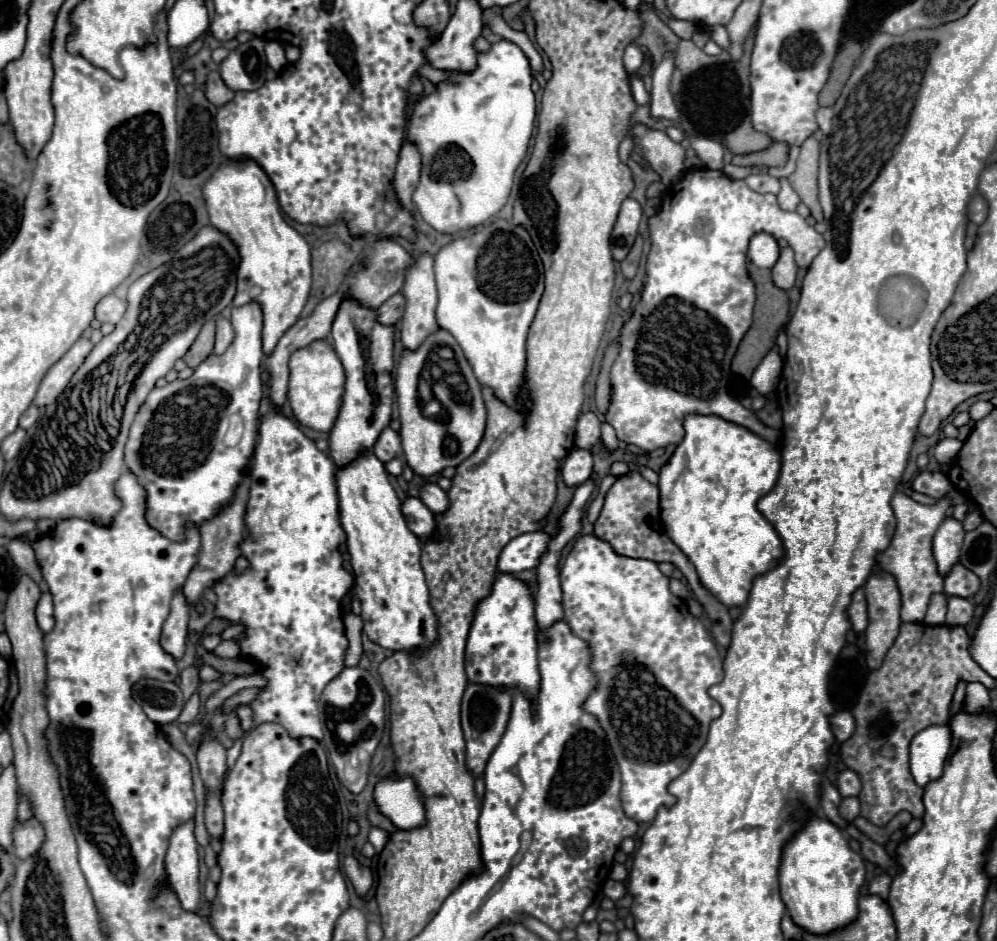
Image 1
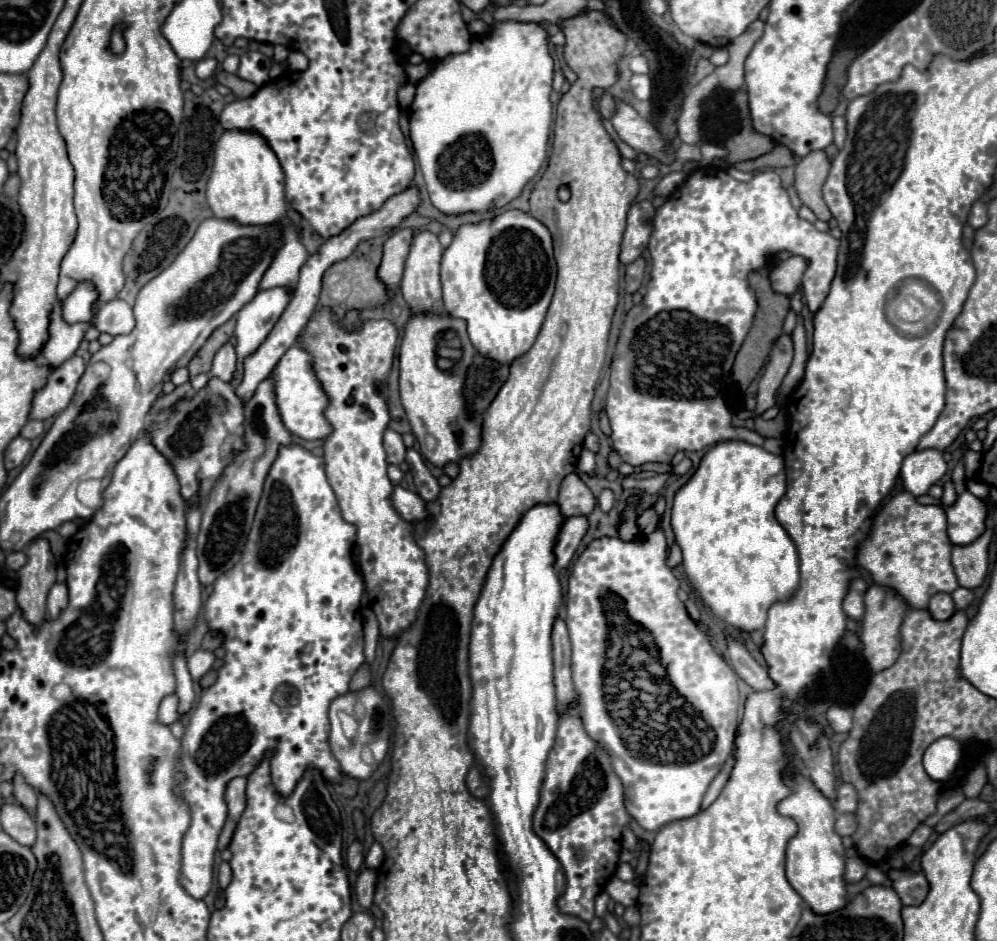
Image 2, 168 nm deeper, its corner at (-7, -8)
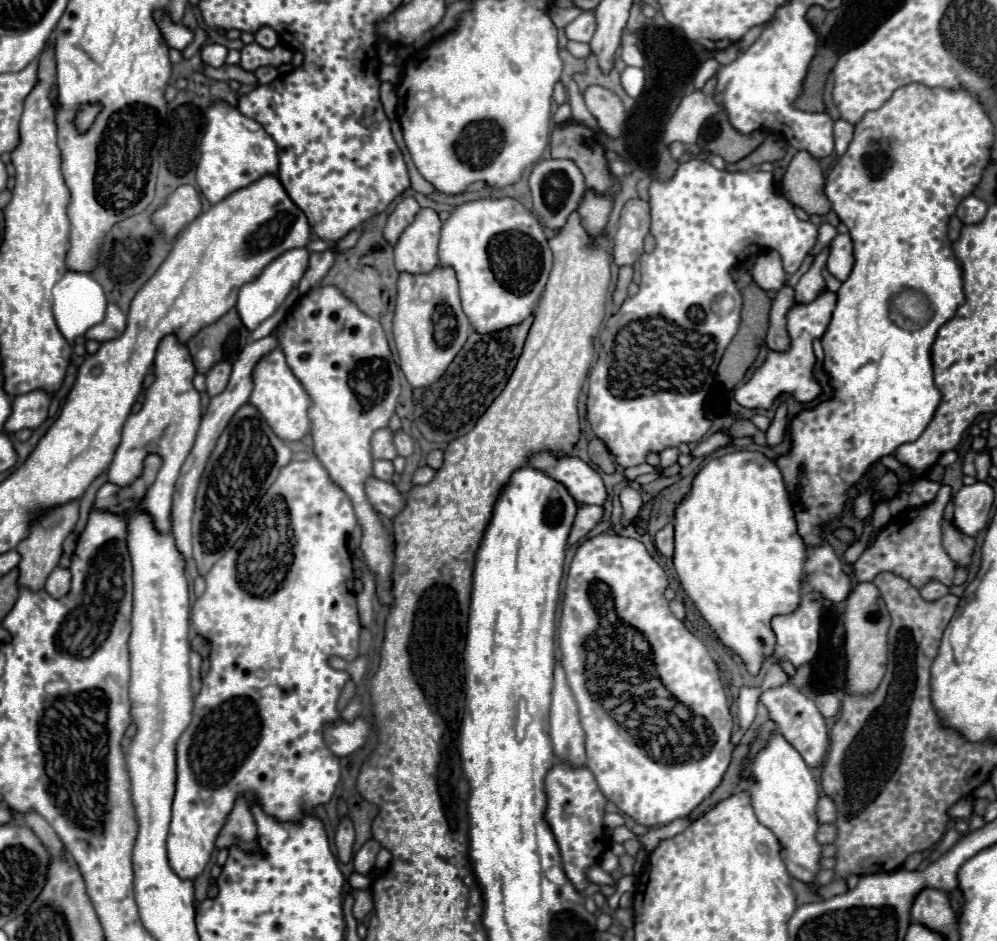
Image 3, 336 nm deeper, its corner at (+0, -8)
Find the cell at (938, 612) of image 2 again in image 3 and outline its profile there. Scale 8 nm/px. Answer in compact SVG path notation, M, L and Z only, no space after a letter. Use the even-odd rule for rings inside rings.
M932 580L932 582L928 582L928 584L920 590L920 596L922 596L924 600L928 600L928 602L934 602L934 600L940 600L942 596L946 596L948 592L950 592L950 590L948 590L944 584Z

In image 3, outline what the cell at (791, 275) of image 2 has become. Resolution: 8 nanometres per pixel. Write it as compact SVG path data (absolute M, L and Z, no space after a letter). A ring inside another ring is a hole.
M774 250L762 252L752 268L752 276L762 290L778 292L786 282L786 272L782 268L782 260L780 260L778 252L774 252Z

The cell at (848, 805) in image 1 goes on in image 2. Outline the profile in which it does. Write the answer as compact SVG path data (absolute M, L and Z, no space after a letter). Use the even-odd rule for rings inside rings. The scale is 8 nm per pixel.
M845 814L845 816L837 816L837 822L835 822L835 832L839 836L851 836L855 832L857 824L853 820L853 814Z

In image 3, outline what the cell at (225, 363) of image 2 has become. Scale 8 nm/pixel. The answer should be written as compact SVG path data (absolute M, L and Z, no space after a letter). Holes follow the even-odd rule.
M218 362L218 364L212 366L212 370L206 374L206 386L208 386L208 396L210 398L220 394L226 388L230 372L232 372L230 362Z

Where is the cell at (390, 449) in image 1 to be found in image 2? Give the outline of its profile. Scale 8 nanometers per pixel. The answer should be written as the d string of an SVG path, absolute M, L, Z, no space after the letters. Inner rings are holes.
M387 430L383 436L383 448L387 452L389 464L401 464L405 460L405 444L401 440L401 434L395 430Z

